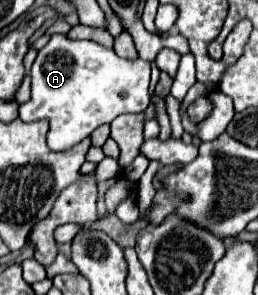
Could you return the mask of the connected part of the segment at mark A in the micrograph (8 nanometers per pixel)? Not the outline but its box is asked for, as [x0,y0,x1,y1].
[20,34,151,152]

